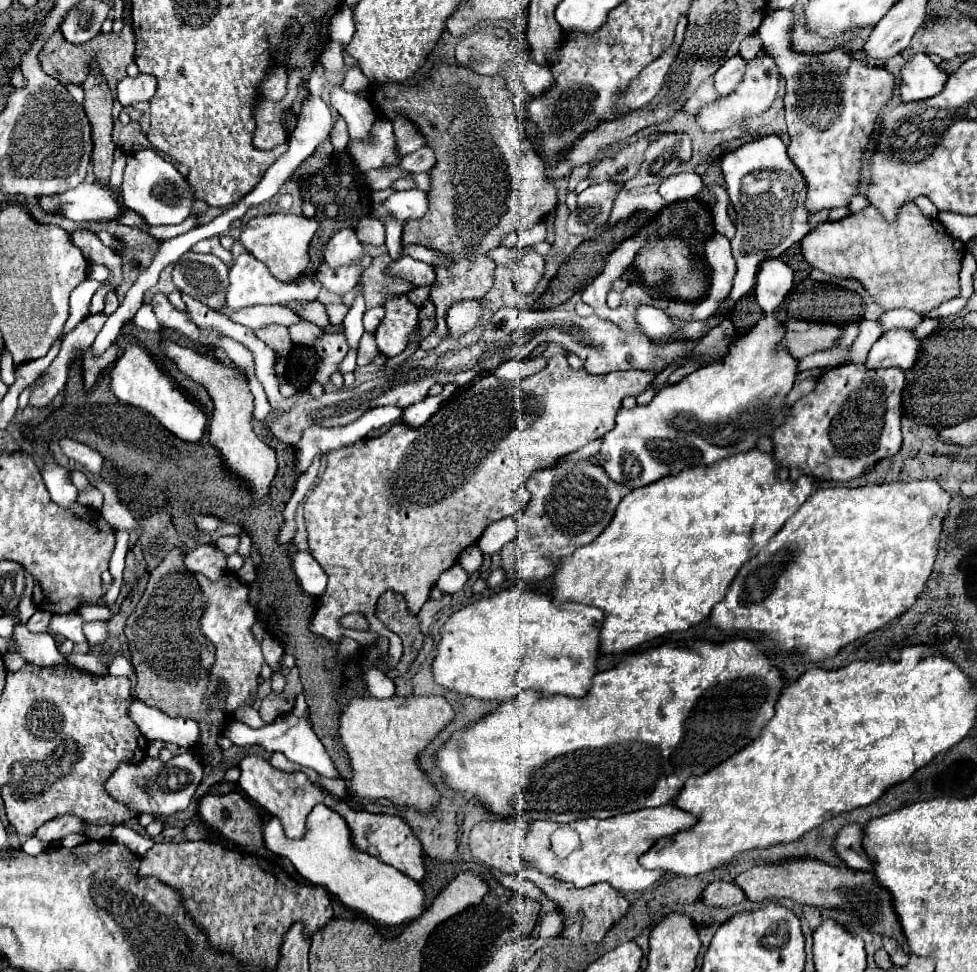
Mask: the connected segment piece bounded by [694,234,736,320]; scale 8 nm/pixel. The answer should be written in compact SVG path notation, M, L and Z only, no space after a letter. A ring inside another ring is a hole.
M714 234L706 242L706 260L710 266L710 290L694 310L694 320L706 320L716 312L716 306L728 298L732 280L736 274L736 260L730 252L730 240L722 234Z

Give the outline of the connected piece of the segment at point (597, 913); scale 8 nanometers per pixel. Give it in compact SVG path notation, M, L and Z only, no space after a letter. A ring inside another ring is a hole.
M528 866L526 870L522 870L522 878L528 878L532 882L536 882L542 892L558 904L558 908L564 912L566 916L566 926L562 936L564 938L582 938L582 940L592 940L592 942L600 942L604 938L604 934L626 914L626 910L630 908L630 902L618 892L614 890L608 882L598 882L586 888L576 888L570 882L562 882L556 880L548 874L542 874L540 870L536 870L534 866Z

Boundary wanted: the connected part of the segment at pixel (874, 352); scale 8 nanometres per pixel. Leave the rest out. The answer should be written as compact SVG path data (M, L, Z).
M908 328L888 330L870 350L866 366L868 368L888 368L900 366L908 370L914 366L920 352L920 340Z

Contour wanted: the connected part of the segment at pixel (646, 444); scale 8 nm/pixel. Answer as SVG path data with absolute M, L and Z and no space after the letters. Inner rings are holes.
M774 316L760 318L746 334L728 346L726 358L702 366L688 374L678 384L662 388L650 404L634 406L630 410L620 408L616 414L616 426L602 436L602 446L594 454L592 462L602 466L606 476L628 488L640 488L658 478L678 474L686 466L712 464L738 452L748 452L762 436L770 436L790 416L786 396L794 386L798 374L798 360L786 350L786 322Z

